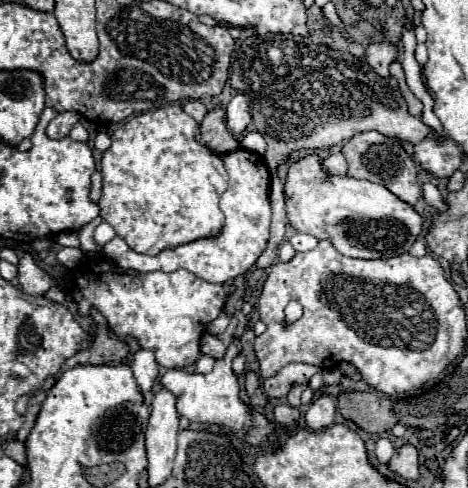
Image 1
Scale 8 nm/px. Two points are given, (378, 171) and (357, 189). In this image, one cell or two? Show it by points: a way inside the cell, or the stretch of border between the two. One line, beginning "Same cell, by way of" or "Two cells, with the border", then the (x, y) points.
Two cells, with the border (347, 175), (357, 179), (380, 183), (390, 190), (392, 194), (400, 198), (402, 202), (406, 202), (406, 204), (414, 207)

